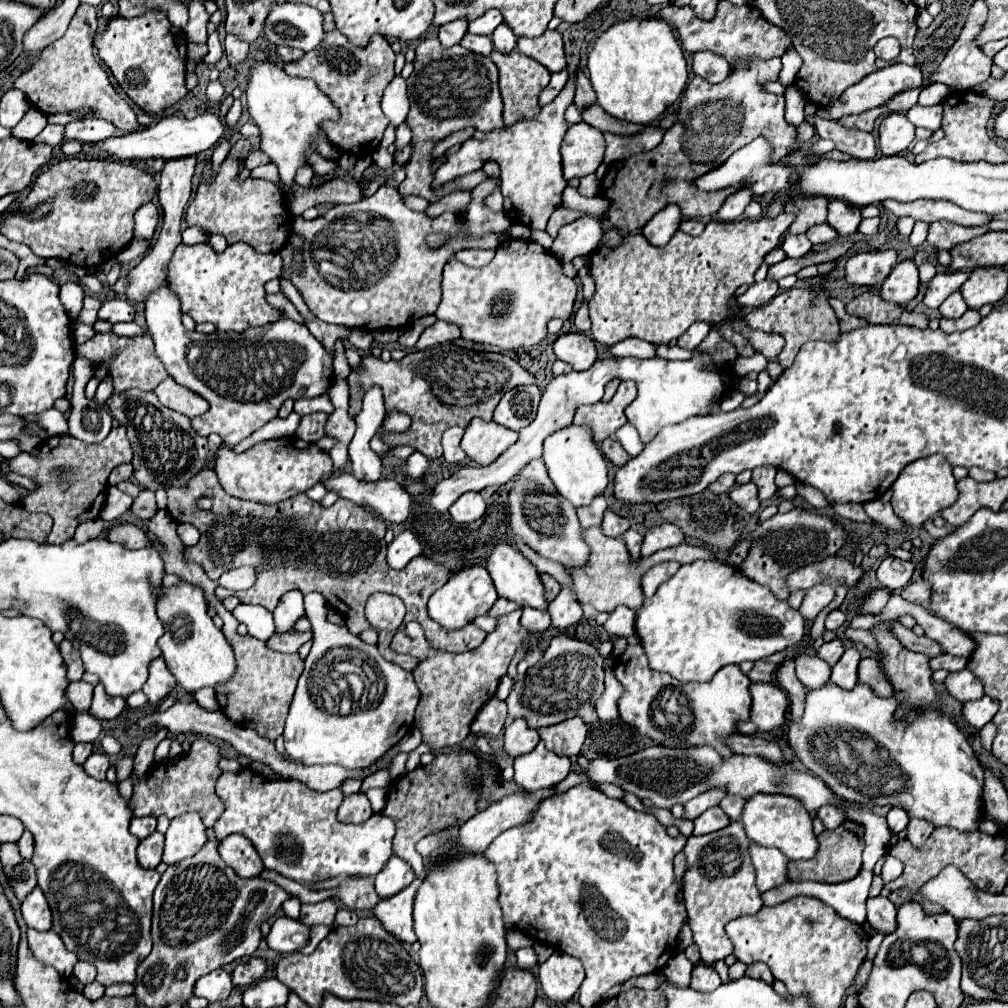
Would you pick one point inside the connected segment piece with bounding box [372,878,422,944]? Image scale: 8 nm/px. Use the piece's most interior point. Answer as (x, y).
(396, 913)

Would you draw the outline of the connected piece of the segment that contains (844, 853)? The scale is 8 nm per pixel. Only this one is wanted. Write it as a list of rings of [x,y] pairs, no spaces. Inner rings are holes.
[[[846,820],[846,824],[840,824],[836,830],[824,830],[820,836],[820,850],[810,860],[798,860],[790,862],[790,878],[800,880],[814,880],[814,882],[844,882],[852,880],[862,866],[862,850],[864,850],[864,828],[858,822]]]

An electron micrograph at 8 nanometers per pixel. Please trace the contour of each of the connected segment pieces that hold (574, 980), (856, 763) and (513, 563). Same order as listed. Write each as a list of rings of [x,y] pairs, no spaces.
[[[556,950],[544,964],[540,964],[538,982],[544,996],[554,1002],[568,1002],[584,980],[584,966],[564,952]]]
[[[798,654],[794,662],[798,680],[810,692],[806,694],[804,718],[800,722],[790,724],[788,742],[800,758],[800,762],[818,778],[822,778],[836,796],[860,804],[900,806],[910,814],[910,818],[926,820],[936,828],[948,826],[960,832],[978,830],[984,816],[984,768],[980,766],[964,734],[944,714],[928,712],[928,716],[916,716],[914,720],[894,722],[892,716],[898,708],[896,698],[878,698],[864,684],[856,684],[856,688],[850,692],[834,684],[826,684],[830,680],[830,666],[814,654]]]
[[[498,544],[490,554],[486,568],[494,580],[498,596],[516,602],[520,608],[530,606],[548,610],[540,574],[522,552],[508,544]]]

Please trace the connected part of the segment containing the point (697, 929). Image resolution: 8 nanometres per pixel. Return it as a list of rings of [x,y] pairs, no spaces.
[[[740,822],[704,834],[690,836],[684,854],[686,854],[686,874],[684,874],[684,904],[688,910],[690,928],[694,932],[694,944],[700,948],[702,962],[712,964],[716,960],[732,954],[732,944],[726,936],[724,926],[744,914],[756,914],[762,908],[762,898],[756,888],[756,872],[750,858],[750,838],[744,832]]]

